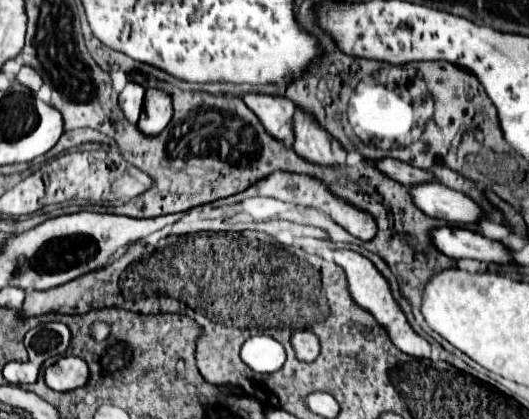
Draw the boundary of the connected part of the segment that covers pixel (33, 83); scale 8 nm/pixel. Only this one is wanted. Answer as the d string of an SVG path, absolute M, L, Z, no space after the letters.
M22 67L20 73L16 75L16 81L18 81L20 85L28 87L28 89L34 89L34 93L42 87L42 79L40 79L40 75L38 75L32 67Z

